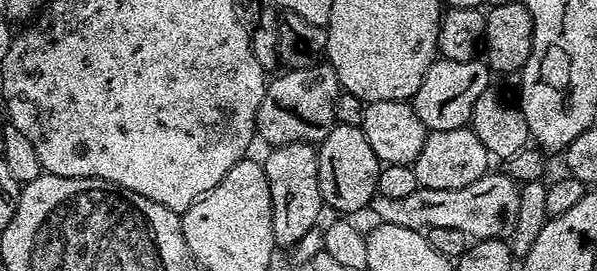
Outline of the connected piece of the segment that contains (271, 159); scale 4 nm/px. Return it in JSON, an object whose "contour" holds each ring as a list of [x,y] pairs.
{"contour":[[[288,143],[274,147],[263,159],[267,185],[271,189],[271,229],[278,248],[292,249],[311,228],[318,226],[323,204],[319,193],[317,147],[311,143]]]}

